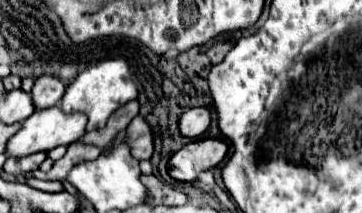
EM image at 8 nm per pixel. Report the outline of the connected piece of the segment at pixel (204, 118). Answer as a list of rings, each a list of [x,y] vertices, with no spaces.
[[[192,107],[184,109],[184,113],[178,117],[178,131],[184,137],[196,139],[210,127],[210,111],[206,107]]]

